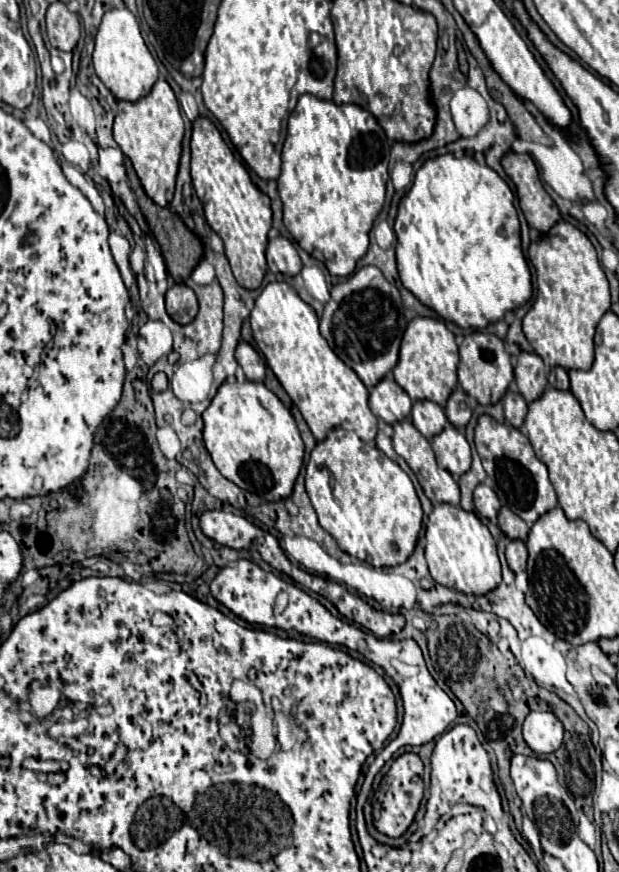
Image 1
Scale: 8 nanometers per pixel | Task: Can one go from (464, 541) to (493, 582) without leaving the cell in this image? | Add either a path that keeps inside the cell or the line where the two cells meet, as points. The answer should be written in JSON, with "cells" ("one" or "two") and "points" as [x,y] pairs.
{"cells":"one","points":[[487,577]]}

